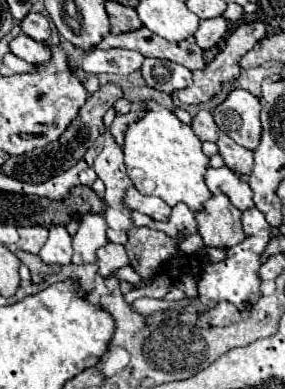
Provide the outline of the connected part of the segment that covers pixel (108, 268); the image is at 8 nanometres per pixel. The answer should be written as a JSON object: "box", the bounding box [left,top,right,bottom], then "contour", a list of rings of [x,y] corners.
{"box":[98,243,128,293],"contour":[[[108,243],[102,249],[98,249],[98,273],[104,279],[106,287],[110,289],[110,293],[118,287],[118,279],[116,279],[116,271],[128,265],[128,255],[126,249],[122,245],[116,243]]]}

